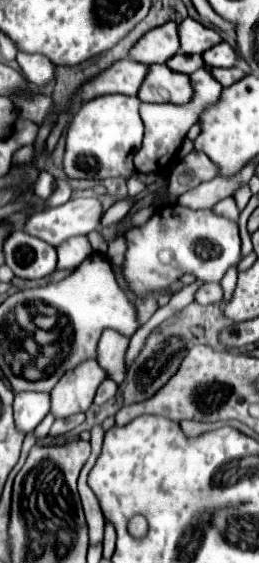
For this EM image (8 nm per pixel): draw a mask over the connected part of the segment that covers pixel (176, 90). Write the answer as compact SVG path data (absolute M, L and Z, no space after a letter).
M151 66L151 74L147 82L143 82L139 90L139 98L143 102L169 102L169 104L187 104L193 98L193 86L187 74L173 72L171 68Z

